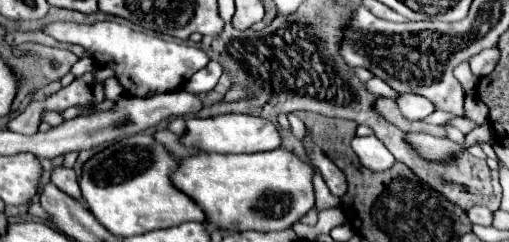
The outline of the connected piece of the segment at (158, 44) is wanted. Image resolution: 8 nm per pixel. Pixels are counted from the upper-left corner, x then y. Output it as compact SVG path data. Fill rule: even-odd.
M104 21L96 24L76 24L76 22L50 22L40 28L44 34L56 38L58 42L80 44L92 52L98 66L114 70L124 96L148 98L154 94L176 92L188 82L188 78L202 70L210 58L204 50L196 46L186 46L184 40L170 35L158 34L131 22Z

